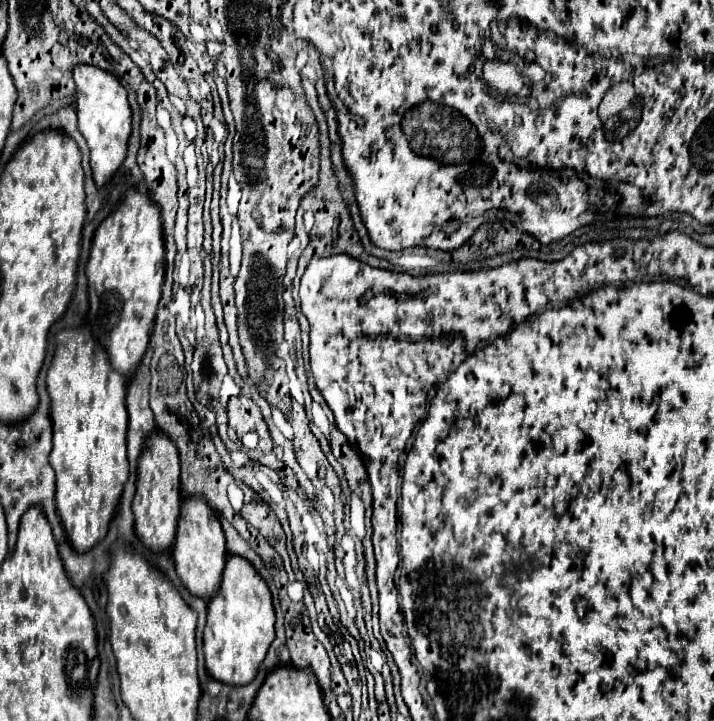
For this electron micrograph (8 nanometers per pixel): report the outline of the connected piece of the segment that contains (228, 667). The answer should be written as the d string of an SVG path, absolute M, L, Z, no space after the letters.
M228 556L220 592L208 602L208 624L204 628L204 656L208 672L230 686L246 686L256 676L260 662L264 662L266 652L274 640L274 606L266 582L256 574L252 564L242 556Z

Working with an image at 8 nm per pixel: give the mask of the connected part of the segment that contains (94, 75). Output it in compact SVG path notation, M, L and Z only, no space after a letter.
M90 64L74 66L74 80L78 88L78 128L90 148L94 182L104 186L118 172L128 154L128 140L132 134L132 108L128 92L114 74Z

